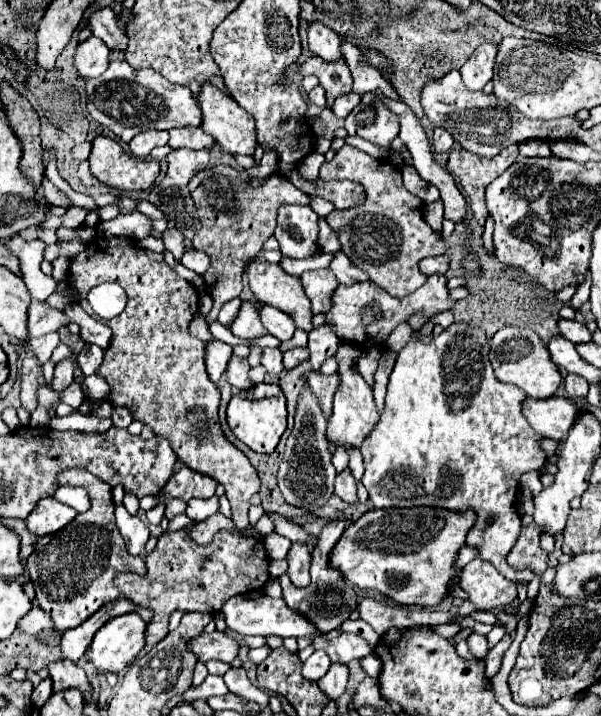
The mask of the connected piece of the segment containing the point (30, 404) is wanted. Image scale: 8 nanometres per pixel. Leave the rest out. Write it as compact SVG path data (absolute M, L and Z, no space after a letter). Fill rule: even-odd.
M26 354L20 368L20 400L28 412L36 408L36 388L42 384L46 384L42 376L42 366L34 358L34 354Z

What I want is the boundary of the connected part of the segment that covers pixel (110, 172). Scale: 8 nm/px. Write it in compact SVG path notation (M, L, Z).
M98 136L92 142L92 152L88 162L90 162L90 172L102 184L124 192L150 190L160 172L156 160L132 158L122 150L122 146L116 140L108 136Z

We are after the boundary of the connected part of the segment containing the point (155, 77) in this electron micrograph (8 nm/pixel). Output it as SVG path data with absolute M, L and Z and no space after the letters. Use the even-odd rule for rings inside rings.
M112 60L108 70L98 78L86 80L86 96L88 96L88 114L108 130L112 130L124 142L130 142L136 134L146 130L170 130L176 126L200 126L202 112L198 102L192 98L186 86L178 86L162 78L154 70L136 70L126 60Z

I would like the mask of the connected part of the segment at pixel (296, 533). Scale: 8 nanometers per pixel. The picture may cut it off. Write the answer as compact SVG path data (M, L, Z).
M267 513L270 519L273 521L275 532L290 538L292 542L304 542L304 544L316 544L316 538L308 532L302 530L302 526L298 526L291 521L289 521L284 516L278 513Z

